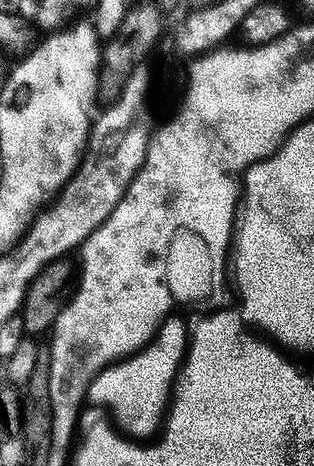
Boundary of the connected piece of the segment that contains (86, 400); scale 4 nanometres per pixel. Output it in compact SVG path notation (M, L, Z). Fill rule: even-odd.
M188 301L186 303L176 303L170 312L166 312L165 317L161 318L158 327L150 334L150 339L146 339L145 342L142 343L142 347L122 352L116 358L111 358L109 362L105 362L105 365L101 366L101 369L97 369L97 371L92 373L92 380L90 380L88 386L86 386L86 395L83 396L81 413L103 418L103 422L109 424L110 431L113 432L118 439L125 440L133 447L162 443L162 440L166 439L168 428L172 424L172 412L175 410L175 402L178 399L177 379L179 375L182 375L183 368L186 367L186 360L195 342L197 328L198 327L194 327L194 323L188 319ZM168 321L180 321L180 329L184 329L184 345L180 345L180 357L176 357L176 369L172 369L172 379L168 380L168 389L164 389L164 405L160 405L160 417L156 417L156 425L152 425L152 429L148 429L148 433L132 433L132 429L128 429L128 425L120 425L120 417L116 417L116 413L112 413L112 409L108 409L108 405L104 405L104 401L96 401L96 397L92 397L92 385L96 385L96 381L100 381L100 377L104 377L104 373L112 373L112 369L120 369L120 365L128 365L128 361L136 361L136 357L144 357L144 353L148 353L148 349L152 349L152 345L156 345L156 341L160 341L160 333L164 333L164 325L168 325Z

